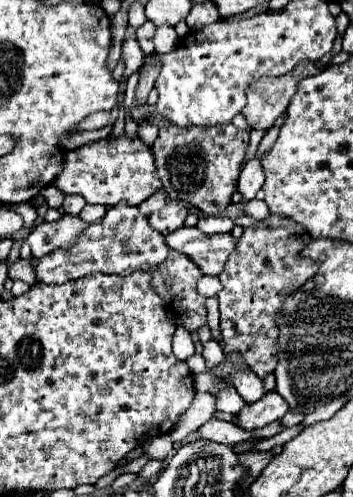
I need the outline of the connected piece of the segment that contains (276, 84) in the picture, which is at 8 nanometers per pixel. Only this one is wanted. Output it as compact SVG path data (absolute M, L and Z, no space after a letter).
M301 61L291 73L283 77L265 75L255 79L245 91L247 105L241 111L249 129L269 131L275 125L277 117L287 111L291 97L297 93L299 79L307 75L317 75L319 71L323 71L323 67L319 67L317 63Z

